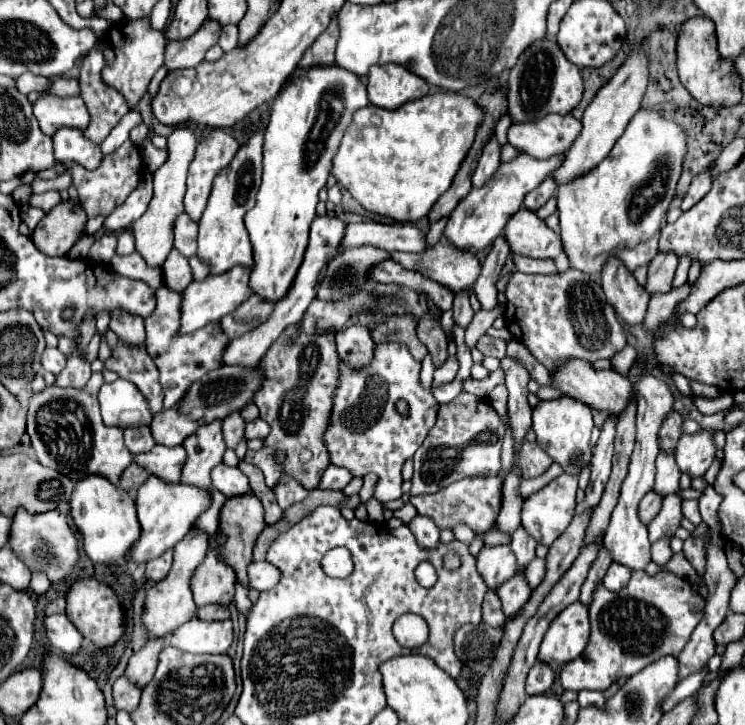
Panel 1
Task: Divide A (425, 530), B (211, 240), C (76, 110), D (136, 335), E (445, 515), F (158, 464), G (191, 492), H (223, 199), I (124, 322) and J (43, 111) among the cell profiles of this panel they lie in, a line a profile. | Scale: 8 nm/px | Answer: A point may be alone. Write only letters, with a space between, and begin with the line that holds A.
A
B H
C J
D I
E
F
G

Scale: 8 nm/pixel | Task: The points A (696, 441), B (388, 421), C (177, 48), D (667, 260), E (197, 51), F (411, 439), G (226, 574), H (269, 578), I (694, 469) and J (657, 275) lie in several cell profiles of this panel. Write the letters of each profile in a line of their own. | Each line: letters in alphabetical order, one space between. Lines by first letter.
A I
B F
C E
D J
G
H

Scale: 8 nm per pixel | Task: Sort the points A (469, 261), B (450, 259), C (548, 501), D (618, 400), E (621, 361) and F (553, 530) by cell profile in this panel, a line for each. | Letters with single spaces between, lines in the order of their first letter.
A B
C F
D
E

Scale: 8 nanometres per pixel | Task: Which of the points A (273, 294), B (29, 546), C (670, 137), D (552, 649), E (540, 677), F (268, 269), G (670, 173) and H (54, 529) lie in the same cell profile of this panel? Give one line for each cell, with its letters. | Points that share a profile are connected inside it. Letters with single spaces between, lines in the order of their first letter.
A F
B H
C G
D
E

